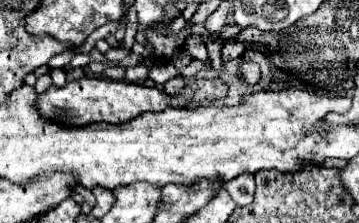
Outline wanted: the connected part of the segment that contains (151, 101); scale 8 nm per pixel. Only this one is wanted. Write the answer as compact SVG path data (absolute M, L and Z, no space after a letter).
M82 78L66 82L64 88L52 86L48 92L38 96L38 108L46 118L52 118L54 122L66 124L66 126L86 126L90 122L110 122L110 124L122 124L128 122L144 112L162 112L164 108L184 108L192 98L204 96L206 100L218 100L224 98L228 92L228 84L224 84L220 78L216 80L198 80L188 84L180 94L168 96L166 92L158 88L138 86L130 82L116 82L116 80L104 80L104 78Z

